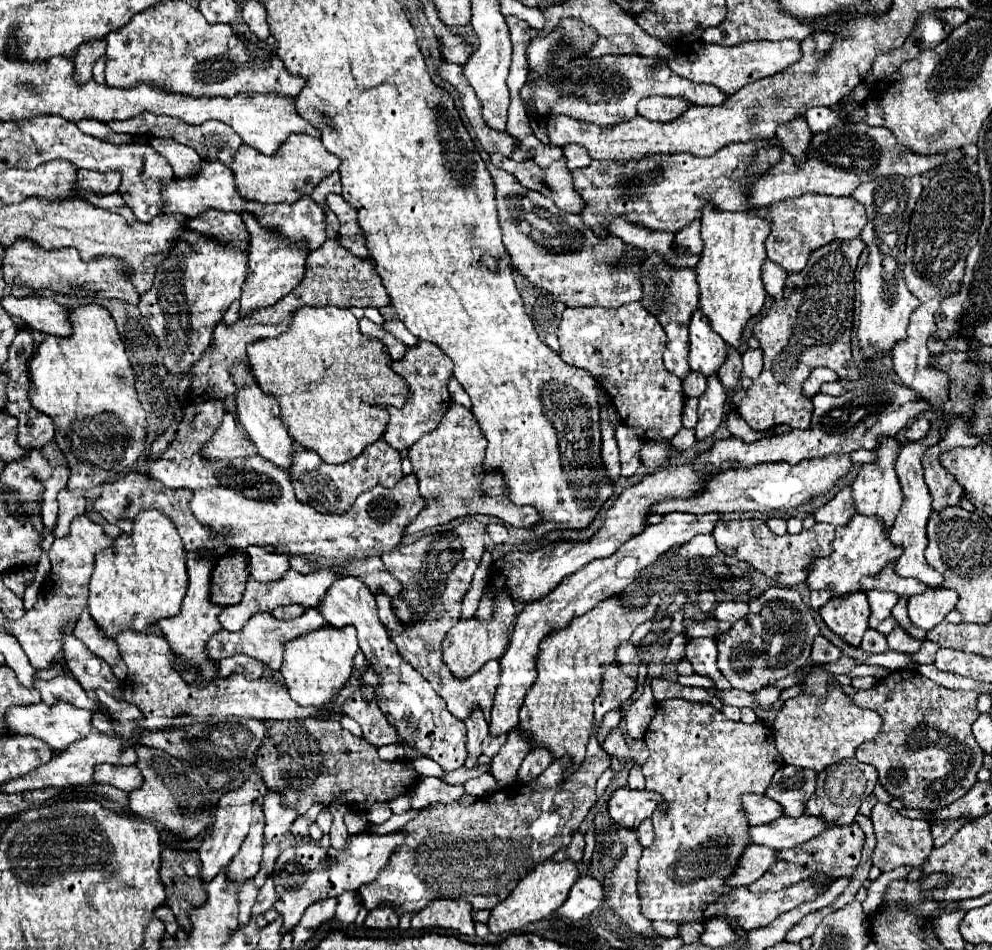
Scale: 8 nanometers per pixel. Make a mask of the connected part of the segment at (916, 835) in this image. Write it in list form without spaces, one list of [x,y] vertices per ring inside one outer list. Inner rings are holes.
[[[878,802],[872,808],[872,822],[874,822],[874,834],[876,834],[876,848],[874,848],[874,856],[872,856],[872,864],[878,866],[882,872],[894,870],[902,864],[908,866],[920,866],[930,850],[932,850],[932,836],[930,836],[930,824],[924,820],[910,820],[906,816],[902,816],[896,808],[892,808],[890,804]]]

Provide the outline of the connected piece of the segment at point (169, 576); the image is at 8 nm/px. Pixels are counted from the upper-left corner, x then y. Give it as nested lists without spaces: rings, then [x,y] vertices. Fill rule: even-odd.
[[[142,510],[134,518],[130,534],[122,532],[112,540],[112,546],[96,554],[88,610],[110,638],[126,628],[140,632],[162,618],[178,614],[186,586],[186,550],[174,522],[158,510]]]

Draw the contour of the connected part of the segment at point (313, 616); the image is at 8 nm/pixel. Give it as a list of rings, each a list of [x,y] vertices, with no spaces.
[[[306,608],[306,612],[294,620],[278,620],[274,618],[272,614],[254,614],[246,626],[242,628],[242,632],[226,632],[226,630],[220,630],[218,634],[214,634],[208,644],[206,644],[206,654],[212,658],[212,660],[220,660],[220,658],[226,658],[234,652],[244,652],[252,658],[258,658],[262,662],[266,662],[274,672],[280,668],[282,664],[282,642],[286,640],[292,640],[294,636],[300,636],[302,632],[312,632],[312,630],[318,630],[322,628],[324,618],[320,612],[316,612],[316,608]]]

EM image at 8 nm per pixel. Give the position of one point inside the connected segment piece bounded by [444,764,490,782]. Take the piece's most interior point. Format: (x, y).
(462, 774)

